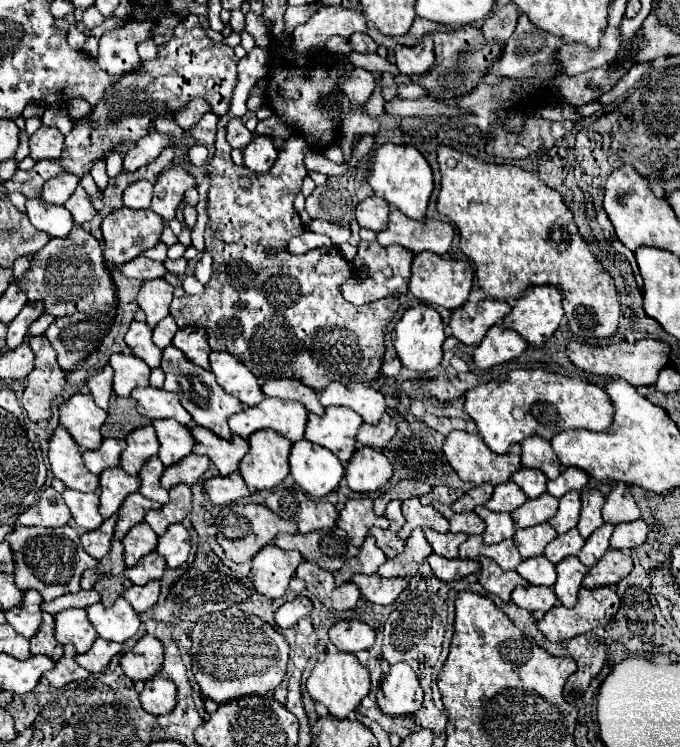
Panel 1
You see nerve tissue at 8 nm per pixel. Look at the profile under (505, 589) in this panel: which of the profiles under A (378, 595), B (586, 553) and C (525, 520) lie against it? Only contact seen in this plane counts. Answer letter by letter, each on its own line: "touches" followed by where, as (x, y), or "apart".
A: apart
B: apart
C: apart

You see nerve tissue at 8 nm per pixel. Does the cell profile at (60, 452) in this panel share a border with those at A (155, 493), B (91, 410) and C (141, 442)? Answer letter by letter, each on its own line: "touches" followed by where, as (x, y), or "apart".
A: apart
B: touches (71, 436)
C: apart

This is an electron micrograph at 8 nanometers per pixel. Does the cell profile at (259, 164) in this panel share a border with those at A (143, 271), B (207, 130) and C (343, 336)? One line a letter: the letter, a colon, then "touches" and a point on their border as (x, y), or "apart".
A: apart
B: apart
C: touches (273, 163)

